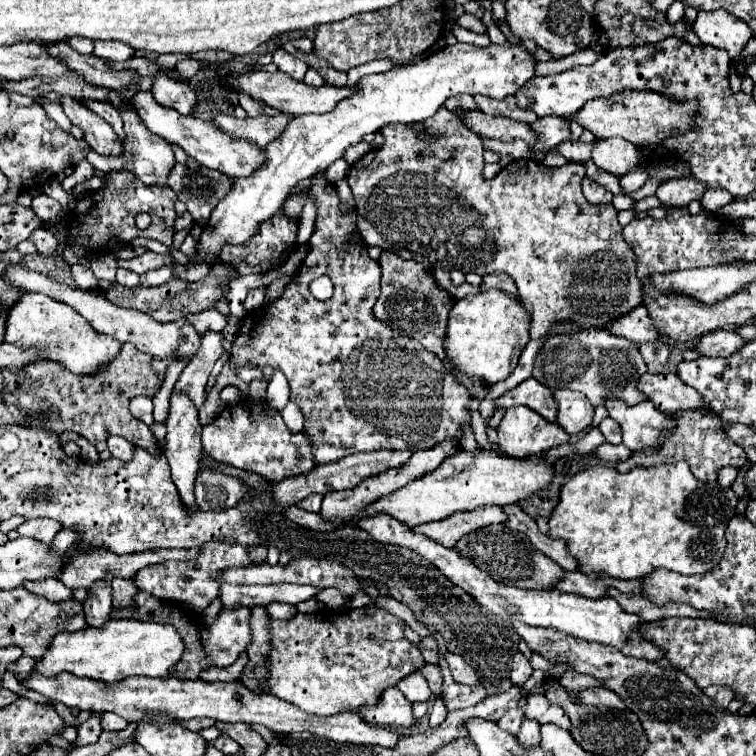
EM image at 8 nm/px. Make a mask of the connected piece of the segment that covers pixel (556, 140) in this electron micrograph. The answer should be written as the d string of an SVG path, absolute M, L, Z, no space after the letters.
M546 116L546 118L538 118L530 128L534 128L534 132L542 132L542 140L538 140L538 144L532 148L532 156L534 160L544 160L544 154L558 146L560 142L570 138L570 126L566 120L558 118L558 116Z

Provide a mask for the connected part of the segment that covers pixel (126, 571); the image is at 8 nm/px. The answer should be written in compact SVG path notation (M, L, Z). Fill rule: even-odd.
M190 548L190 550L148 550L148 552L136 552L136 554L126 554L126 556L118 556L110 550L90 550L90 552L82 552L82 554L72 554L72 560L68 566L62 568L62 572L58 574L58 580L64 582L68 588L90 588L96 580L100 580L106 574L112 576L120 576L120 578L134 578L138 570L146 568L146 566L154 566L160 564L164 560L194 560L198 556L200 548Z

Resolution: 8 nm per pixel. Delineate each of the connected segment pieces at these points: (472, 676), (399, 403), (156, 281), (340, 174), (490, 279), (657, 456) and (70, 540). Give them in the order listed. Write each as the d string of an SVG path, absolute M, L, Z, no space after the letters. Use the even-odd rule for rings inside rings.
M446 650L446 652L444 652L444 658L446 658L446 662L448 662L448 666L450 666L450 672L452 672L452 676L454 676L456 682L462 682L462 684L468 684L468 686L478 684L476 672L464 662L462 656L452 654L452 652Z
M322 172L314 176L314 186L308 192L284 202L286 216L300 218L306 194L316 198L318 218L310 238L310 252L298 270L298 282L288 284L274 302L266 302L242 318L230 350L230 366L234 370L246 364L252 364L254 368L272 366L284 372L290 384L290 400L296 402L304 414L304 432L310 436L312 456L320 466L356 452L406 450L408 446L416 452L432 448L448 438L460 438L460 424L470 422L468 390L456 382L440 358L422 348L416 340L396 334L374 316L372 308L380 296L380 264L368 256L366 246L356 232L356 214L342 214L338 210L340 200L336 188ZM318 276L330 276L334 284L334 296L326 302L316 300L308 290L308 284Z
M164 266L164 268L158 268L158 270L150 270L150 272L146 272L146 274L140 276L140 286L146 286L146 288L150 288L150 286L162 286L172 276L174 274L172 274L170 266Z
M340 158L332 163L325 172L328 179L335 183L338 180L345 178L349 172L349 169L350 165L348 165L343 158Z
M494 272L494 274L486 274L486 276L482 276L480 290L490 290L490 288L496 288L496 290L504 290L504 292L516 294L514 280L510 280L510 276L506 276L504 272Z
M676 412L674 420L678 422L678 426L668 434L668 440L664 442L664 446L660 450L646 450L646 452L634 452L632 458L628 458L626 462L618 462L616 470L618 472L628 472L636 466L658 466L658 464L670 464L670 462L678 462L678 460L686 460L690 464L690 470L694 472L694 476L702 482L716 482L720 468L724 466L744 466L746 462L746 454L740 446L736 446L734 442L730 442L720 426L720 418L706 412Z
M62 528L62 530L56 534L52 546L54 546L56 550L64 552L64 550L70 548L70 544L74 544L74 540L78 538L78 534L74 534L74 532L78 532L78 530L76 530L76 528Z

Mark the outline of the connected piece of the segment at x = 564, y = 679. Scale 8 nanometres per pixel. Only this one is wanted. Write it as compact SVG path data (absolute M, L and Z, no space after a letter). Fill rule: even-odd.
M572 670L565 672L559 679L560 684L567 690L584 690L592 686L603 686L592 676L580 674Z

